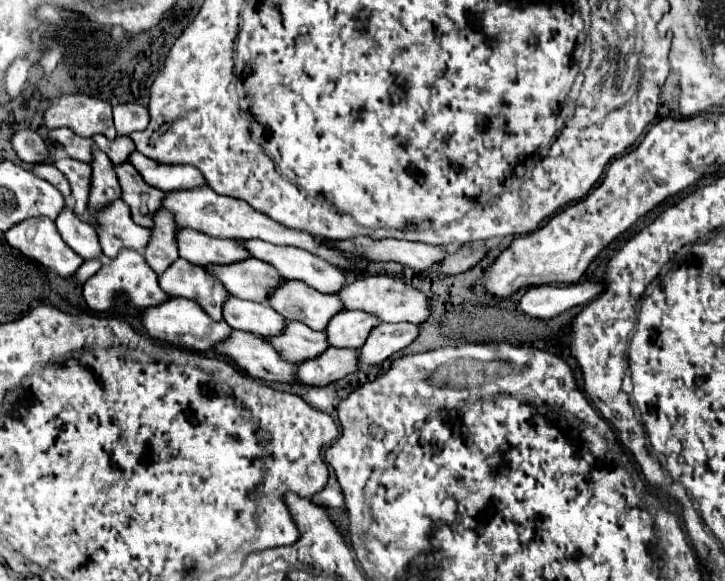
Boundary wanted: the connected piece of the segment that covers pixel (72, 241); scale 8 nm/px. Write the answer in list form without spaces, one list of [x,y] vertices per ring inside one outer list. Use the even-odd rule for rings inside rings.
[[[63,208],[63,212],[55,220],[57,230],[65,244],[73,248],[81,258],[89,260],[95,256],[103,256],[99,248],[99,238],[93,226],[83,222],[71,208]]]

